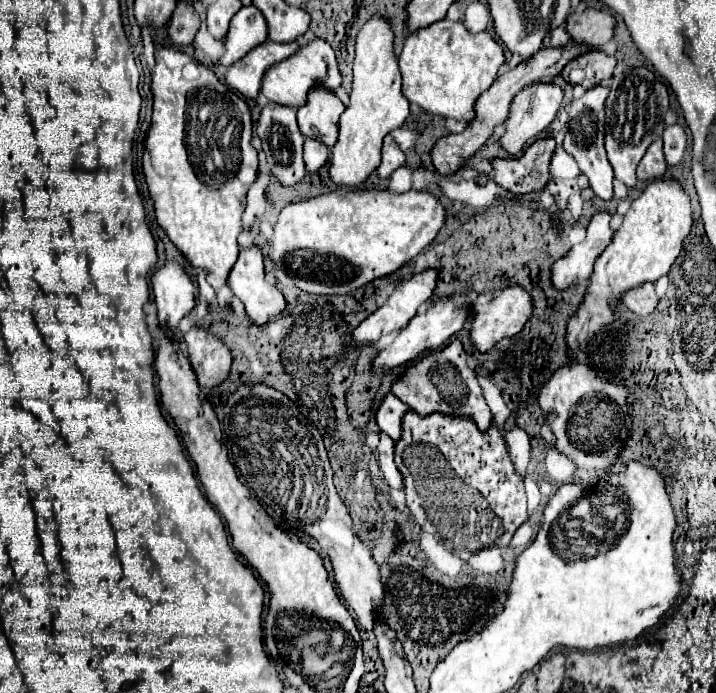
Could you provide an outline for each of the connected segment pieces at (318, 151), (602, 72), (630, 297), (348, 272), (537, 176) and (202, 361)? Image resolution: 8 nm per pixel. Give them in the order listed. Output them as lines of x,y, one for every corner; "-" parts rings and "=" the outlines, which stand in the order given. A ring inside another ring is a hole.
320,140
304,142
304,162
308,172
316,172
328,160
328,146
320,144
=
588,50
588,52
580,54
578,58
574,58
572,62
568,62
562,70
562,76
566,78
572,68
582,68
586,72
586,80
582,82
582,86
588,90
588,88
598,86
604,78
610,78
614,66
616,66
614,56
606,56
600,50
=
642,284
622,296
622,304
626,304
638,316
650,316
658,306
658,296
654,292
654,284
=
350,190
346,194
330,192
296,204
288,204
274,226
274,236
270,238
268,258
274,264
286,264
288,276
292,280
302,280
304,292
312,294
350,294
356,288
382,278
398,270
406,260
418,256
438,234
444,224
444,208
430,194
420,190
408,190
404,194
394,194
386,190
=
554,138
536,140
516,160
492,160
494,172
490,178
514,194
544,190
550,180
550,160
554,150
=
192,328
186,332
184,342
188,348
188,360
198,376
200,386
214,388
228,378
232,356
220,338
202,328

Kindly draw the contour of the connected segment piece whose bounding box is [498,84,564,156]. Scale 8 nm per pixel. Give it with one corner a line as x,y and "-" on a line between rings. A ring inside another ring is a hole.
530,84
522,92
518,92
514,102
512,102
512,106
510,106
510,116
506,120
506,130
498,138
502,150
506,150
512,156
520,154
524,144
530,138
534,138
536,134
540,134
544,128
548,128
548,124
554,120
554,116
556,116
556,112
560,108
562,96
564,94
556,84

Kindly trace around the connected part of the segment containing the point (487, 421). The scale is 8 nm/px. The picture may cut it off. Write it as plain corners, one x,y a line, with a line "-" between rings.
458,340
442,346
436,352
430,352
424,358
420,358
418,362
414,362
404,372
404,376
398,382
394,382
392,394
398,396
402,402
406,402
420,416
428,416
434,412
458,416
458,418
464,416
464,418
474,420
482,432
486,432
492,426
492,414
484,402
482,388
476,380
474,370
470,370
466,366
466,354

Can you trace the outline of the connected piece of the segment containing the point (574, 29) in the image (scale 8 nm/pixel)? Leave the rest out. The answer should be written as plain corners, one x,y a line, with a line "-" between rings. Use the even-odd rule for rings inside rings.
584,10
582,14
570,14
566,20
568,34
574,44
592,44
602,48
612,38
616,20
608,12

